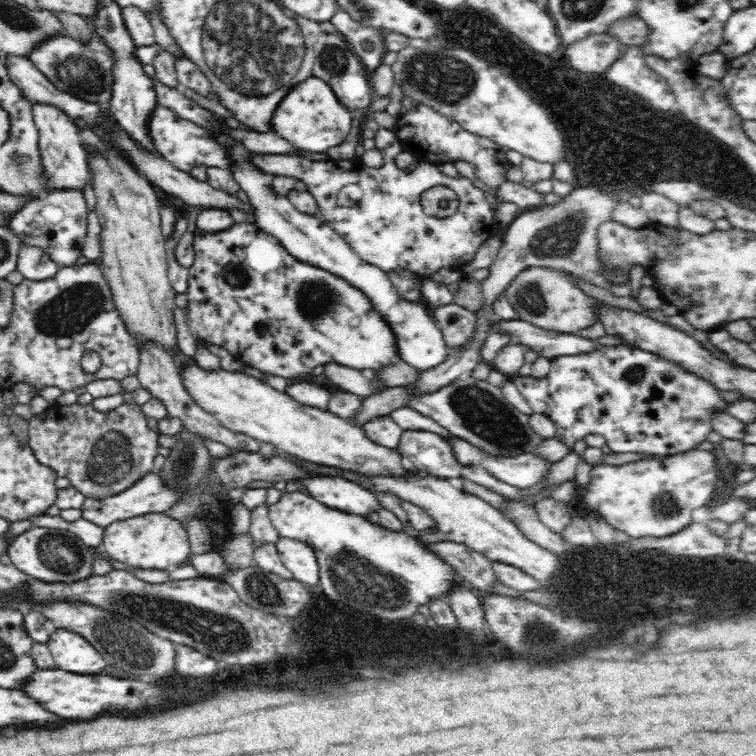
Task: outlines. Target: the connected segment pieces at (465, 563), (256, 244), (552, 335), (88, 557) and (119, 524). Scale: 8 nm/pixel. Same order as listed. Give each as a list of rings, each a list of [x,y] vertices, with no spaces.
[[[451,541],[423,542],[419,546],[430,556],[445,564],[457,577],[466,581],[478,592],[492,592],[496,577],[491,569],[491,561],[465,544]]]
[[[247,222],[246,224],[235,224],[232,228],[229,228],[224,232],[216,232],[214,235],[203,236],[202,239],[194,240],[195,259],[193,264],[189,267],[189,277],[187,286],[187,299],[188,308],[186,312],[182,312],[178,308],[176,303],[171,306],[172,322],[175,328],[175,340],[176,348],[182,355],[194,355],[196,351],[196,342],[198,340],[204,344],[217,344],[226,348],[228,352],[241,361],[243,364],[258,368],[262,372],[268,374],[275,374],[283,376],[284,378],[297,378],[298,376],[306,376],[310,374],[317,365],[328,361],[334,361],[335,363],[349,366],[350,368],[362,371],[365,374],[376,374],[378,372],[385,372],[388,368],[396,366],[402,360],[400,356],[400,347],[398,339],[396,339],[396,333],[392,329],[390,321],[383,314],[380,314],[380,310],[372,304],[370,300],[371,296],[368,296],[364,289],[356,286],[349,280],[346,280],[343,276],[338,276],[332,271],[324,270],[310,264],[300,262],[298,259],[290,256],[284,251],[284,248],[270,236],[266,234],[261,228],[253,222]]]
[[[508,320],[499,322],[499,331],[518,337],[522,344],[532,348],[538,355],[552,359],[560,355],[592,354],[602,350],[602,344],[594,339],[546,330],[524,320]]]
[[[34,527],[16,537],[7,555],[24,575],[43,584],[76,584],[95,576],[96,554],[78,535],[69,530]]]
[[[149,512],[116,520],[105,527],[102,540],[108,556],[133,568],[171,570],[190,561],[194,545],[189,541],[182,521],[166,512]]]

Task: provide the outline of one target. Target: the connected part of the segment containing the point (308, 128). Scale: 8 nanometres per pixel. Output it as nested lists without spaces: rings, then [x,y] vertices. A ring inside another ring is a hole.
[[[316,76],[294,86],[294,90],[282,100],[274,116],[276,132],[294,146],[304,148],[308,152],[326,152],[328,148],[344,144],[348,140],[348,132],[352,130],[352,124],[354,124],[354,116],[350,108],[340,104],[332,88]]]

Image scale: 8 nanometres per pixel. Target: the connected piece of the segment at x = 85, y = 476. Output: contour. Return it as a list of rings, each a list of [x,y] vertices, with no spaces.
[[[76,401],[73,404],[51,403],[40,414],[35,414],[26,424],[29,444],[35,451],[38,460],[44,465],[54,468],[59,477],[68,477],[70,483],[82,494],[91,498],[112,496],[128,485],[131,485],[138,477],[154,468],[154,459],[158,456],[160,446],[160,430],[154,430],[148,426],[146,414],[142,407],[131,402],[123,402],[120,406],[109,411],[100,411],[92,403],[82,404]]]

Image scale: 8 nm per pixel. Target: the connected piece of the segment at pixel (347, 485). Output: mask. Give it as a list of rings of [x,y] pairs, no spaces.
[[[343,477],[310,479],[302,482],[312,496],[329,508],[362,517],[384,509],[384,504],[378,500],[376,492]]]

